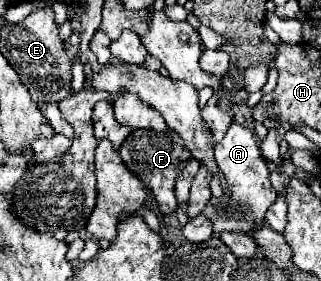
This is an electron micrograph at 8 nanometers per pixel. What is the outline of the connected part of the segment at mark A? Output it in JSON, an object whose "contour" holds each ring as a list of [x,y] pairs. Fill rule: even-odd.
{"contour":[[[231,123],[225,137],[215,145],[215,161],[229,183],[231,195],[223,197],[221,201],[213,199],[211,205],[207,205],[207,211],[203,211],[203,215],[213,221],[215,233],[225,233],[225,231],[247,233],[251,225],[259,223],[265,217],[267,207],[277,199],[277,193],[269,181],[267,159],[263,159],[263,153],[259,149],[253,131],[247,129],[245,125]]]}

